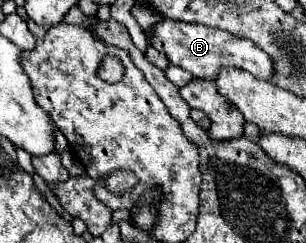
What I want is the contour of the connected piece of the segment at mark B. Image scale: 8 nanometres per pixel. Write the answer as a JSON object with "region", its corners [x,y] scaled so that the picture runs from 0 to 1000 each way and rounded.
{"region":[[[529,78],[510,111],[497,111],[497,185],[516,210],[536,210],[562,267],[582,267],[608,292],[621,292],[647,325],[686,325],[699,333],[732,276],[758,284],[797,284],[824,300],[837,325],[882,333],[895,300],[895,251],[869,235],[869,218],[824,169],[765,152],[758,136],[739,136],[725,119],[647,103],[647,95],[601,95],[569,78]]]}

